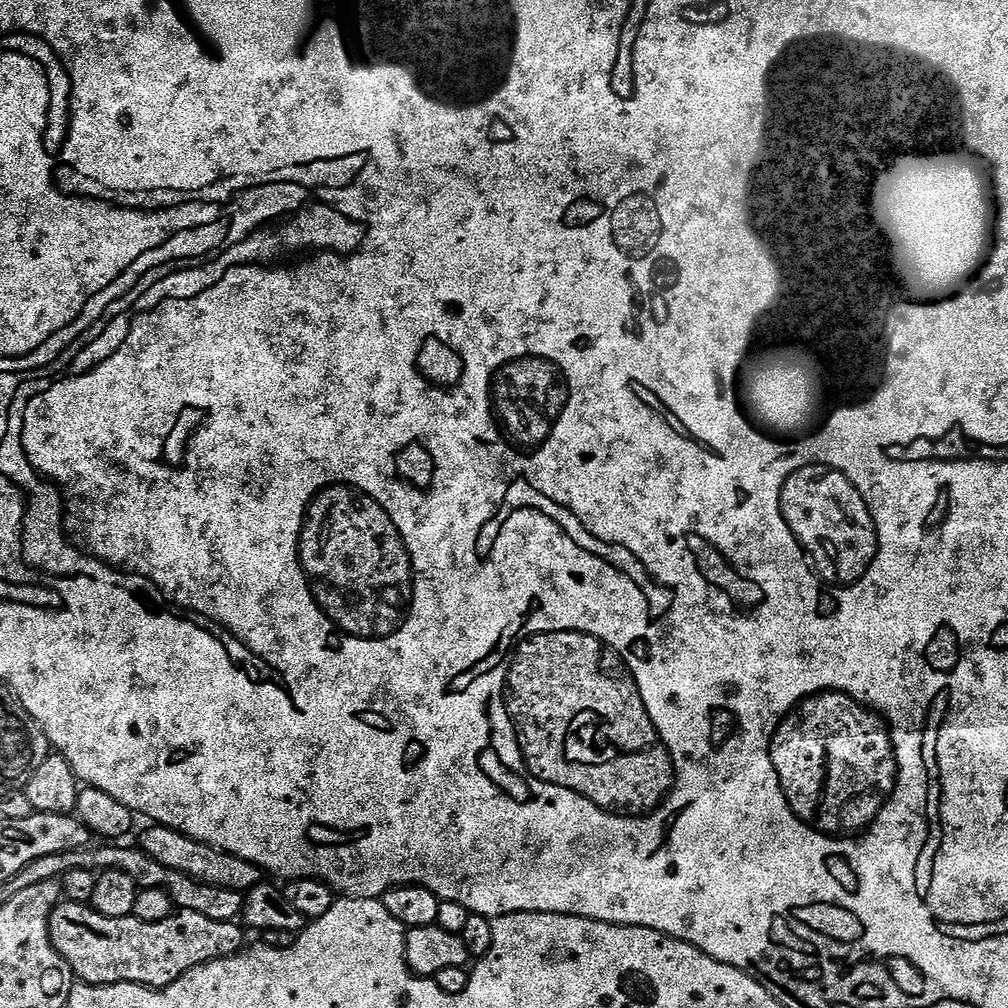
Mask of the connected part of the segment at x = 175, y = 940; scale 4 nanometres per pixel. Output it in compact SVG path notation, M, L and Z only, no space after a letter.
M64 900L50 914L50 942L54 950L66 958L77 981L94 985L142 984L146 988L165 988L182 978L182 974L194 970L194 966L245 951L243 931L245 929L239 923L206 918L206 914L198 914L194 910L173 911L172 916L162 922L142 922L134 915L108 918L106 914L98 914L98 910L94 910L91 904Z

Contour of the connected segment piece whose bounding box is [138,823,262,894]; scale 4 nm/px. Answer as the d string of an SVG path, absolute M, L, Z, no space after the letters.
M153 823L148 827L152 828L146 829L141 834L138 840L139 847L143 848L146 854L150 854L156 862L170 866L172 870L178 870L178 874L186 874L204 884L213 884L219 888L245 894L255 884L261 883L262 870L257 864L246 862L229 852L221 852L219 848L212 848L206 842L198 842L184 832L167 828L165 824Z

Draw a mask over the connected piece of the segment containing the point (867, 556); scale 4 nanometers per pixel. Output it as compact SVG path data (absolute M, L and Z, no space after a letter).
M811 460L797 465L788 472L788 476L784 476L784 480L780 480L777 499L782 518L790 526L811 567L826 586L826 591L852 592L852 588L860 588L860 584L872 576L872 568L876 568L886 541L878 535L881 523L877 521L875 511L870 510L866 498L856 488L856 480L848 476L844 467L829 460Z

